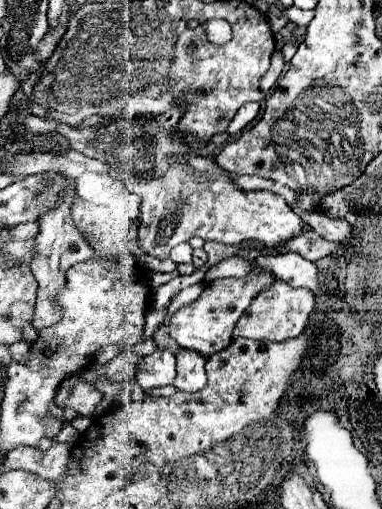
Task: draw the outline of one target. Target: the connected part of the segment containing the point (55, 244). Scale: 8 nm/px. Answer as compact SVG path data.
M65 191L57 203L57 207L53 211L49 211L47 215L43 215L39 219L41 231L35 237L35 247L33 247L33 259L31 259L31 271L39 283L37 289L37 305L35 305L35 315L33 315L33 327L41 329L41 327L49 327L53 323L57 323L57 319L61 319L61 315L57 315L55 309L55 295L57 291L63 287L65 283L65 265L73 265L79 261L87 261L93 259L95 251L89 247L89 243L83 239L81 231L75 227L73 219L71 219L71 201L73 201L73 191Z

